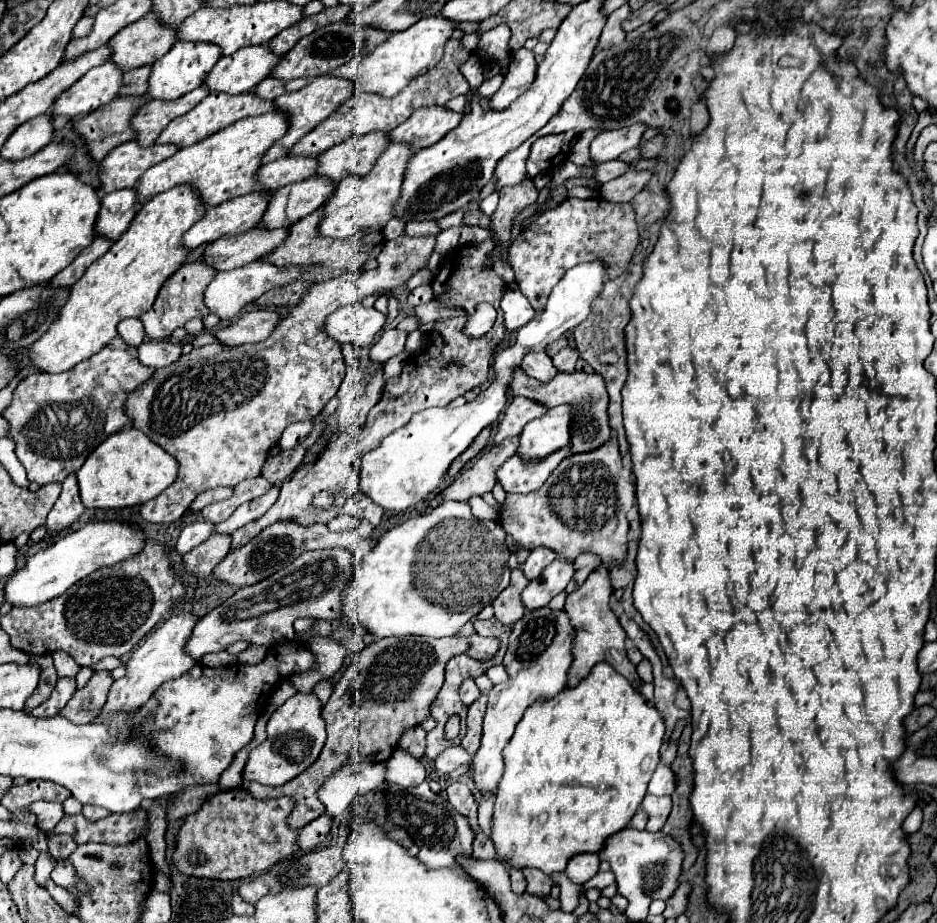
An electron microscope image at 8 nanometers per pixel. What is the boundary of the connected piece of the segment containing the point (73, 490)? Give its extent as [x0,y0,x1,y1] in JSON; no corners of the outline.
[46,475,84,539]

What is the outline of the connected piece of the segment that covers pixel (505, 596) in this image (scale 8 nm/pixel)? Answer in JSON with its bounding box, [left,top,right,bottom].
[492,569,530,625]

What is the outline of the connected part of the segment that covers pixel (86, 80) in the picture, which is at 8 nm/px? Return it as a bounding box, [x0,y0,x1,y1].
[50,61,122,119]

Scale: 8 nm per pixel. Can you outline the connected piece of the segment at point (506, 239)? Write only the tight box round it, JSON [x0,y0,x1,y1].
[486,181,538,267]

